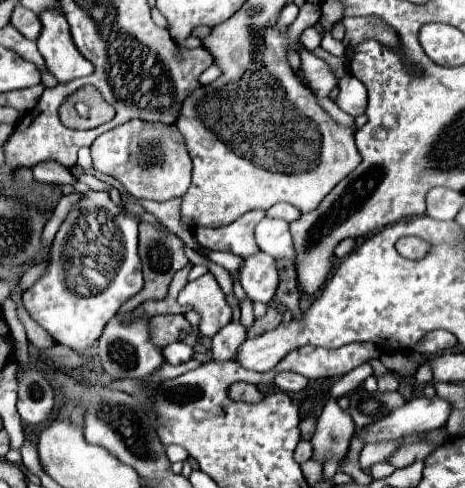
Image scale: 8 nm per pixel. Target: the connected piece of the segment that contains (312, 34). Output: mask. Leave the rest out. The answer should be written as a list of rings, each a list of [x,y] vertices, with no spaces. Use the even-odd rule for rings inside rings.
[[[308,27],[308,29],[302,33],[302,43],[308,47],[308,51],[312,51],[314,47],[318,47],[318,41],[320,41],[320,33],[318,33],[318,29]]]

